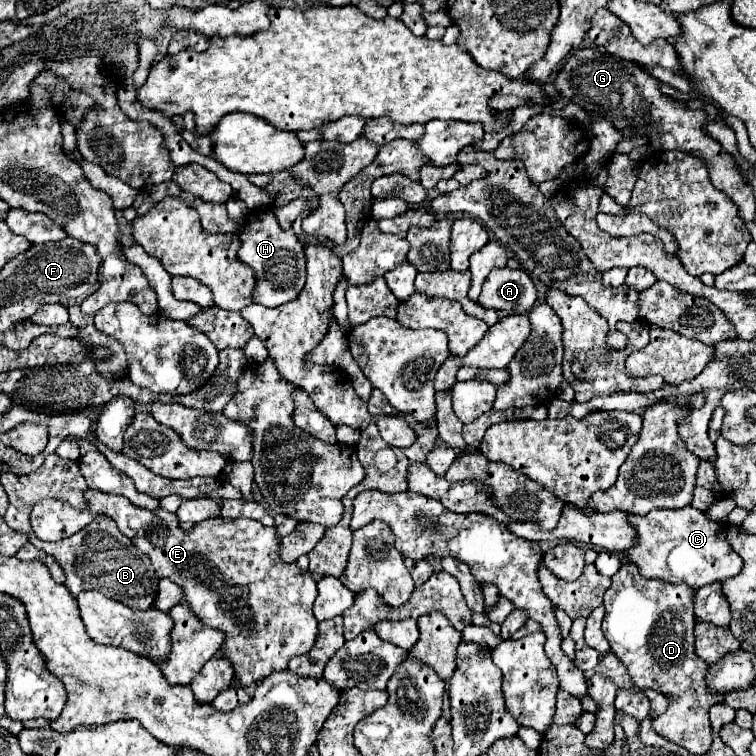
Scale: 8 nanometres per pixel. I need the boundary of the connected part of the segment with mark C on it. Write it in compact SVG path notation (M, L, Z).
M692 506L678 510L652 510L646 516L628 514L628 522L636 530L636 542L624 554L626 560L636 564L640 574L646 578L688 584L698 590L740 572L740 556L732 552L726 542L726 526L708 520L704 512Z

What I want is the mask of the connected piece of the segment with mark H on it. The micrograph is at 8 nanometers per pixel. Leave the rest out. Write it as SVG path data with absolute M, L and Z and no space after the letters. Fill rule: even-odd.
M260 208L248 214L246 230L240 234L242 246L238 258L254 268L258 284L254 290L254 302L264 306L280 306L288 300L296 300L306 282L306 256L304 246L292 230L280 230L276 216L270 208Z

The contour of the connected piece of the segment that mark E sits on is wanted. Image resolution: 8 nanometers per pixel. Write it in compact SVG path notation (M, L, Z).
M86 490L84 500L86 500L86 510L72 508L68 502L56 498L40 500L30 516L34 534L40 540L56 542L60 538L74 536L98 516L112 518L118 524L120 532L128 536L140 552L148 554L160 578L172 578L172 582L184 588L184 600L188 600L196 616L206 626L220 628L226 632L226 642L222 646L222 652L232 662L234 672L244 688L264 680L268 674L276 670L284 670L292 656L308 654L314 648L318 638L318 620L312 614L312 604L316 600L316 580L308 570L300 570L296 562L288 564L280 558L280 536L276 534L276 528L260 526L260 522L252 522L250 518L238 518L238 520L212 518L194 526L186 534L180 528L176 514L164 508L154 508L154 510L138 508L126 498L104 494L98 490Z

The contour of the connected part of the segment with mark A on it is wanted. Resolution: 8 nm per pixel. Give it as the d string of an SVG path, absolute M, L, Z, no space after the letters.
M494 268L482 286L478 304L506 314L528 314L536 304L536 288L524 270Z

